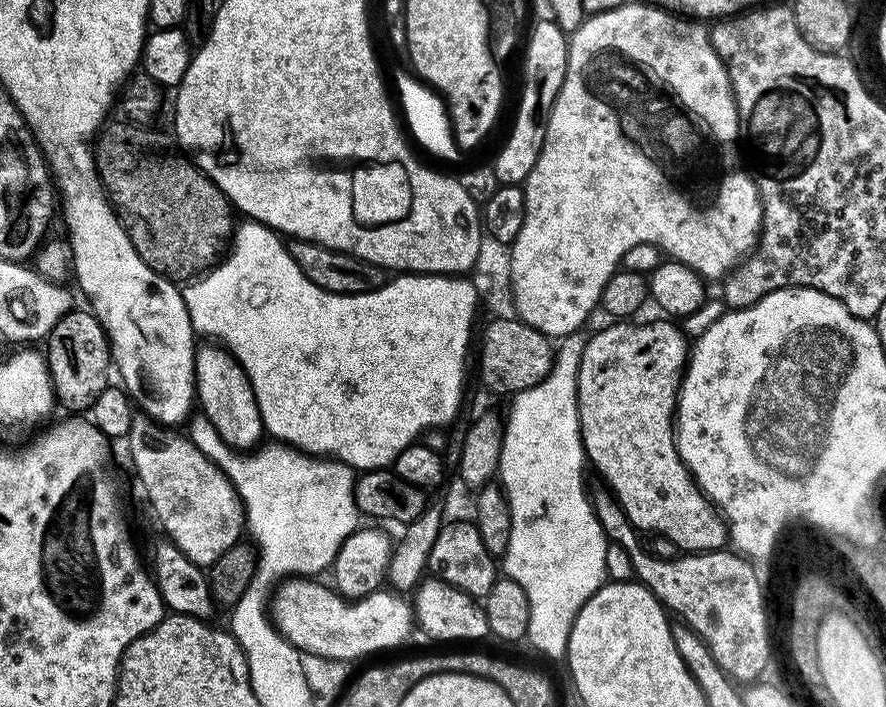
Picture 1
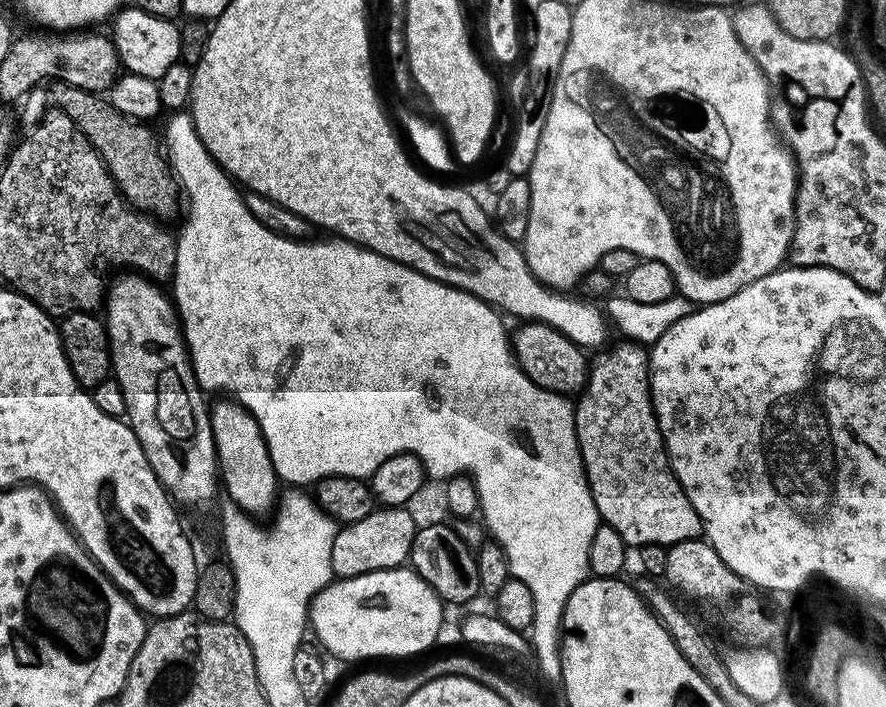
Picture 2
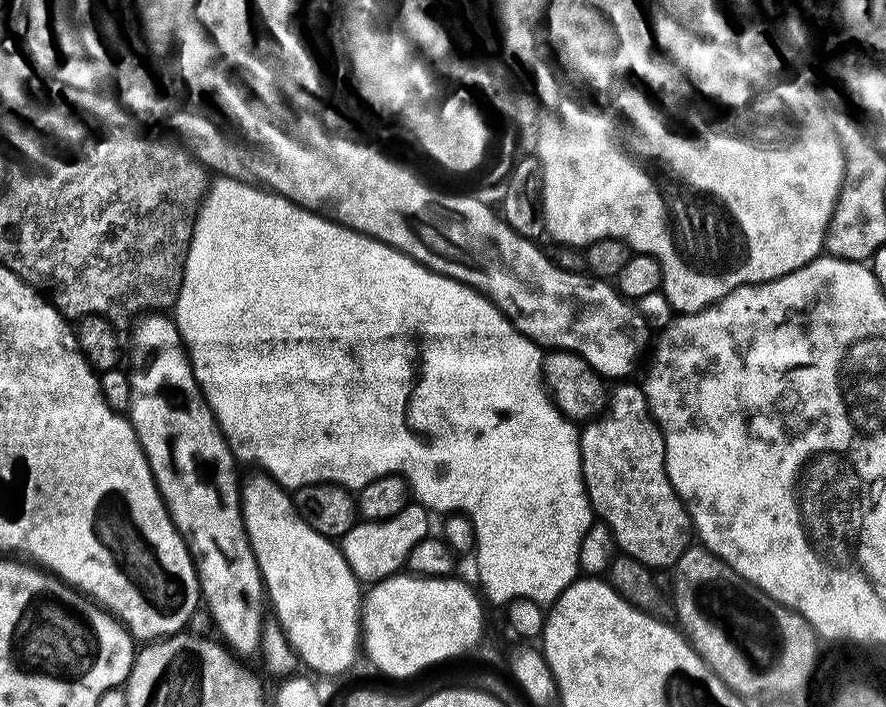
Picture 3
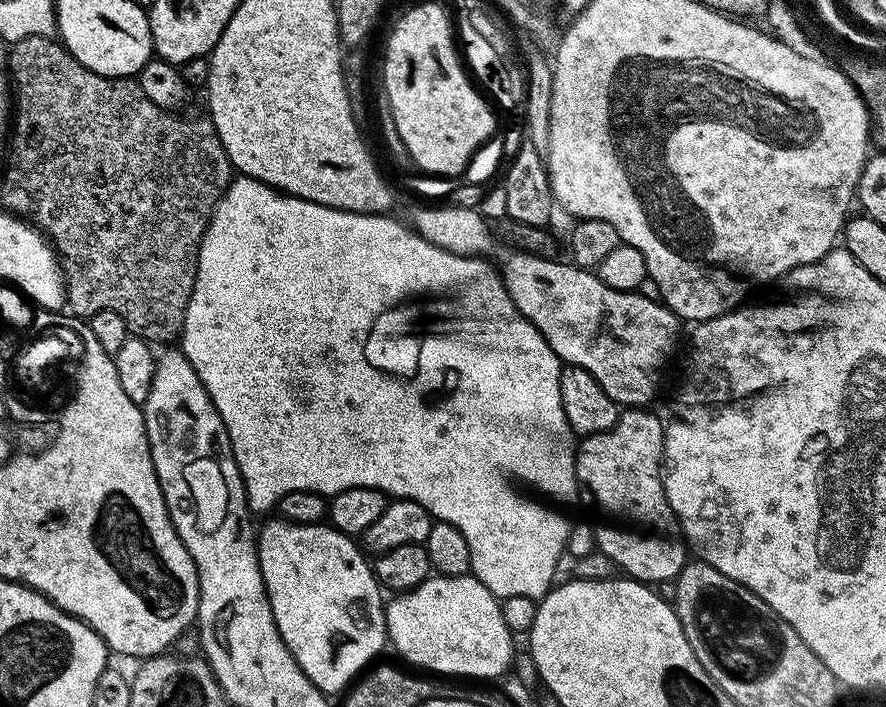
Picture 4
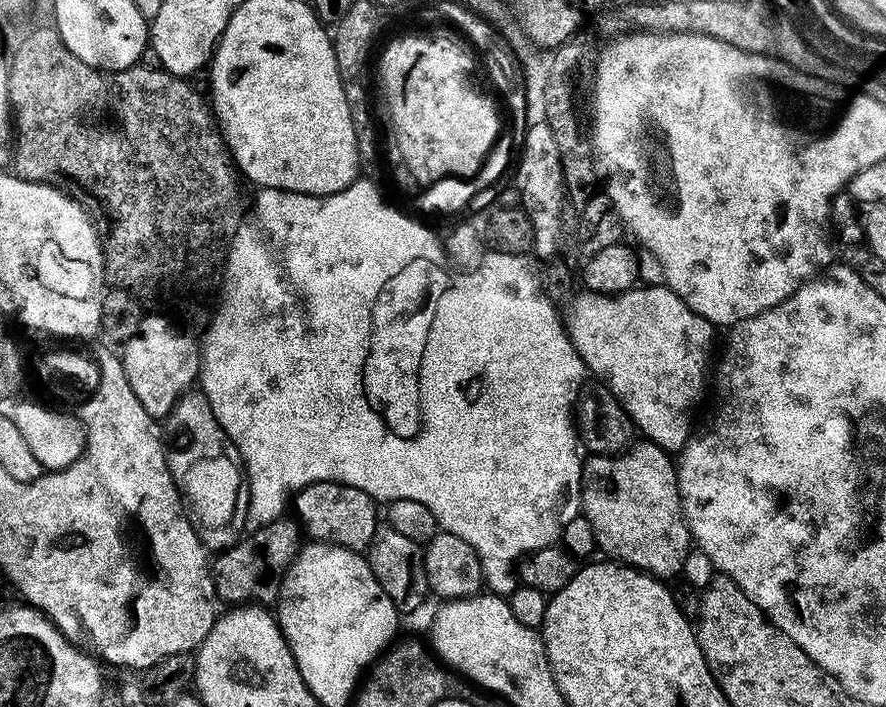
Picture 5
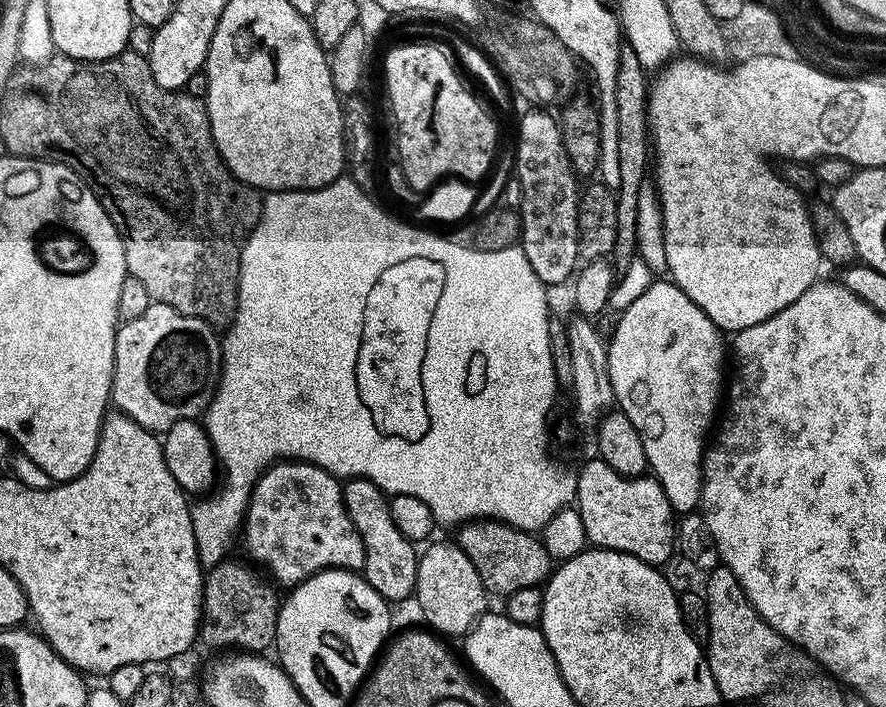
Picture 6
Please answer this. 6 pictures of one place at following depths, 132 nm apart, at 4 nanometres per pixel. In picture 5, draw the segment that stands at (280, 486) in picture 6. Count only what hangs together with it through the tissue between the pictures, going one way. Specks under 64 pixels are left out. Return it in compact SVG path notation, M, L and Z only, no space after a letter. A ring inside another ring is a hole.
M314 482L308 484L294 497L294 516L301 529L308 532L313 541L337 544L350 551L363 553L374 538L378 521L376 521L377 501L370 494L358 490L354 486L346 486L338 482Z

